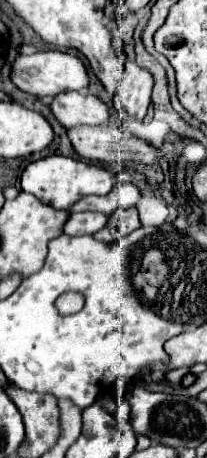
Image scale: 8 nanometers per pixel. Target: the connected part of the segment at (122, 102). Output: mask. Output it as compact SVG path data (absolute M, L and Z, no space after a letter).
M126 60L124 76L122 76L118 94L114 96L114 108L116 108L118 116L120 118L134 116L134 118L142 120L150 106L152 86L154 86L152 74L144 68L140 68L136 62Z

